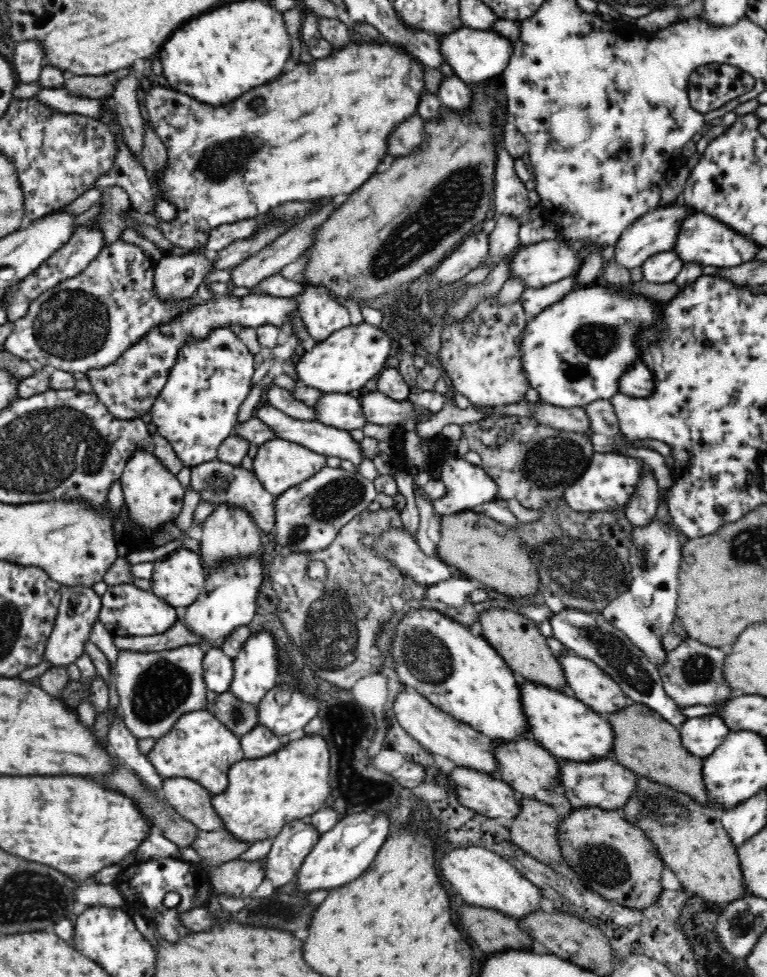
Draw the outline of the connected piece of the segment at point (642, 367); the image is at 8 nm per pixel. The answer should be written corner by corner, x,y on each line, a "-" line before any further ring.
644,361
634,362
618,382
620,393
632,398
648,398
654,392
654,375

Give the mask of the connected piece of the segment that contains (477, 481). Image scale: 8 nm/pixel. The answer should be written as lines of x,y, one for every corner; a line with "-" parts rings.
453,455
442,462
441,469
441,481
446,486
446,493
432,501
434,514
448,516
498,499
498,484
482,467

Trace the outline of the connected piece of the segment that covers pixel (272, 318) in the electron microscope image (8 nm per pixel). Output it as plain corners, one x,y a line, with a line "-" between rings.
250,293
242,297
223,295
218,300
209,300
207,303
201,301
190,312
176,316
170,324
154,326
144,339
128,348
114,364
86,372
87,379
92,385
92,392
108,407
112,416
120,420
141,418
150,412
176,362
179,348
188,344
188,340
204,340
214,328
228,328
229,324
251,326
254,329
272,324
280,328
284,324
291,324
292,312
299,314
296,299
264,293

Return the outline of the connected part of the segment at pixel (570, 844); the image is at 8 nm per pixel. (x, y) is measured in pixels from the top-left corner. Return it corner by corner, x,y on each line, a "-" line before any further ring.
574,808
558,826
558,843
569,868
606,900
628,908
648,908
660,898
664,861
646,833
627,822
620,811

